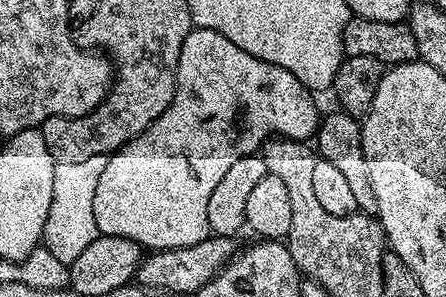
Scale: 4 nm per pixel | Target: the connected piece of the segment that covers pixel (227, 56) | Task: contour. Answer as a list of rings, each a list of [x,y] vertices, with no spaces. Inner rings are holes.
[[[192,28],[186,35],[186,43],[182,43],[182,51],[178,55],[178,71],[176,72],[176,90],[174,99],[150,127],[146,127],[144,133],[140,133],[134,139],[127,141],[121,149],[109,156],[106,167],[102,167],[102,176],[98,179],[98,191],[94,191],[94,223],[97,234],[105,237],[121,237],[138,243],[145,250],[177,249],[178,247],[190,247],[194,243],[202,243],[202,239],[210,236],[210,219],[206,219],[206,207],[210,203],[210,195],[218,182],[226,175],[226,170],[246,155],[256,153],[265,141],[271,141],[274,137],[289,137],[292,141],[308,141],[315,138],[316,129],[320,125],[322,109],[316,106],[313,90],[310,90],[298,80],[286,67],[278,67],[274,63],[266,63],[250,51],[242,51],[238,43],[230,43],[226,35],[222,35],[213,29]]]

